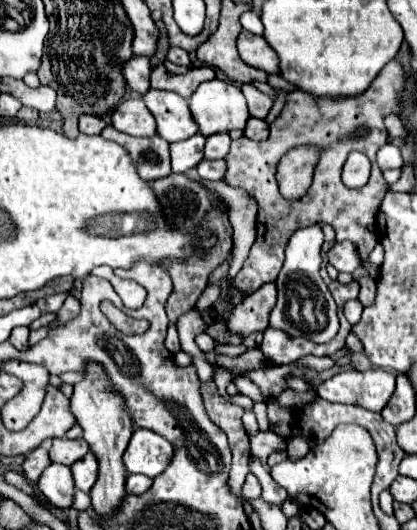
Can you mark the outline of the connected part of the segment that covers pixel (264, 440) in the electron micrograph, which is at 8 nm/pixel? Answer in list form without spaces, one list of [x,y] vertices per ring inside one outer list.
[[[260,430],[258,434],[250,436],[250,446],[252,446],[252,454],[260,456],[264,468],[270,471],[267,464],[268,454],[274,452],[274,450],[282,450],[282,448],[286,448],[286,442],[282,442],[282,438],[276,436],[272,430],[266,430],[266,432]]]

